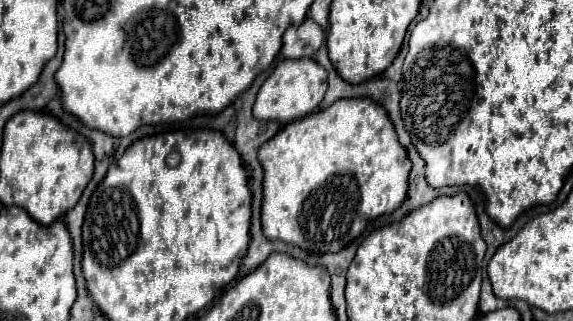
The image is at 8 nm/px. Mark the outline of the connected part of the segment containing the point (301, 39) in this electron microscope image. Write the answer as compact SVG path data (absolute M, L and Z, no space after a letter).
M306 18L300 26L290 26L284 32L284 46L282 56L284 58L312 58L318 48L324 44L324 30L310 18Z

